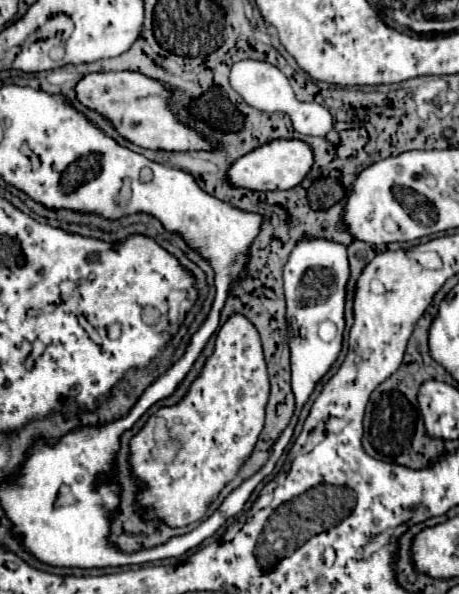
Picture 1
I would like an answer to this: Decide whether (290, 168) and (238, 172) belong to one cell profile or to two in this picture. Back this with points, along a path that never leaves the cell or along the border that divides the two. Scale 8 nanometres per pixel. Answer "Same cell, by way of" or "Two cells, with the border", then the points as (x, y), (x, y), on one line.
Same cell, by way of (258, 174)

